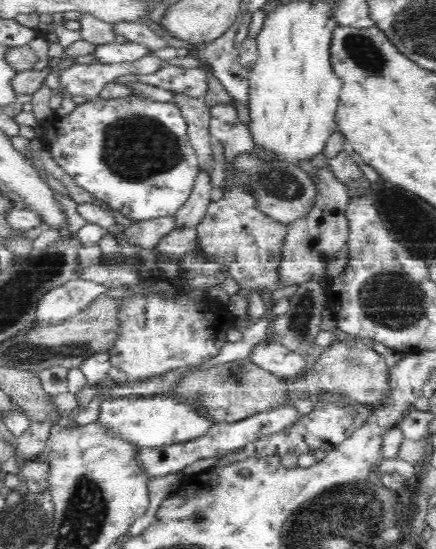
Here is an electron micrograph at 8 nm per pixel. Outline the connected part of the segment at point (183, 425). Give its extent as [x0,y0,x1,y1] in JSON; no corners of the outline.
[98,396,211,448]

